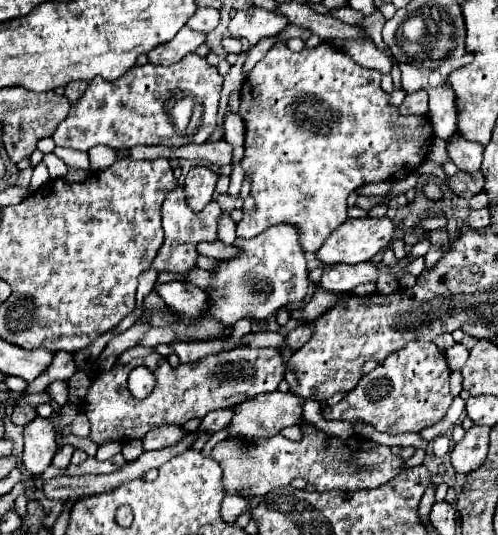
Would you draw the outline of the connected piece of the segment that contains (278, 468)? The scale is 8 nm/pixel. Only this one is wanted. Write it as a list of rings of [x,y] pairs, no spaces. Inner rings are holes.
[[[311,424],[303,426],[301,430],[303,430],[301,442],[291,442],[281,434],[267,440],[259,440],[255,444],[247,444],[237,438],[219,442],[211,452],[211,458],[215,458],[223,468],[225,490],[231,494],[263,496],[269,490],[289,486],[289,482],[297,476],[307,478],[321,492],[359,490],[359,488],[377,488],[401,472],[403,460],[391,454],[389,446],[381,446],[373,440],[359,440],[357,436],[341,440],[337,436],[327,436],[319,432]]]

